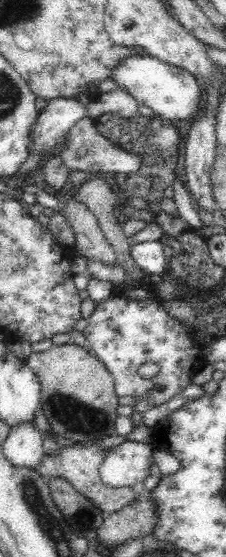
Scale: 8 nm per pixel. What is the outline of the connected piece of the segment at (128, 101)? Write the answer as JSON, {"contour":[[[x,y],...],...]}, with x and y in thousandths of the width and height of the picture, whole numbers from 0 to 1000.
{"contour":[[[522,156],[504,165],[451,167],[434,176],[407,178],[394,189],[398,212],[438,212],[456,203],[518,205],[553,212],[615,206],[611,180],[549,156]]]}

